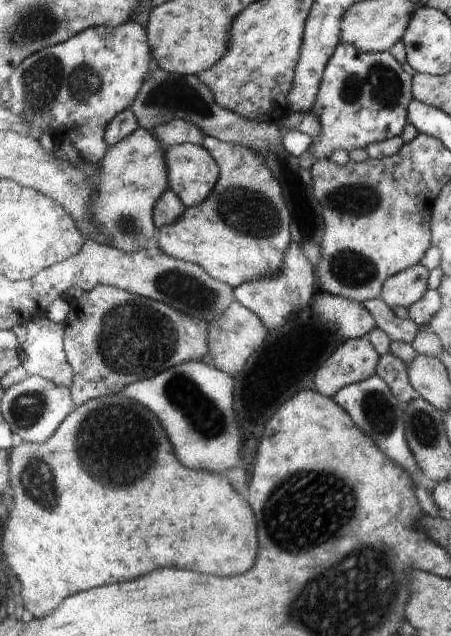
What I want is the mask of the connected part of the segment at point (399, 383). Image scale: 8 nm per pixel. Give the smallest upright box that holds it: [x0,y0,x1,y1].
[377,353,417,405]

